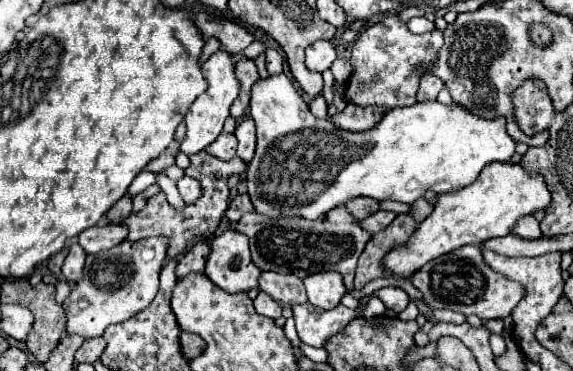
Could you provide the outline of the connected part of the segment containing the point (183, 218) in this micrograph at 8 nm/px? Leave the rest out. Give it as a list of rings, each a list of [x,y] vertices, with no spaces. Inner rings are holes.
[[[200,151],[196,155],[190,155],[190,167],[186,169],[186,175],[198,179],[202,183],[202,197],[200,201],[196,201],[194,205],[188,205],[184,211],[176,211],[167,201],[165,194],[161,191],[156,197],[150,197],[146,207],[138,213],[132,213],[130,217],[126,217],[124,225],[128,229],[128,239],[130,241],[138,241],[144,237],[152,237],[152,235],[166,235],[170,239],[170,247],[168,247],[168,257],[176,259],[178,255],[182,255],[190,245],[198,243],[198,241],[206,241],[208,245],[212,243],[212,239],[216,237],[216,229],[222,223],[222,217],[226,215],[228,209],[228,201],[230,201],[230,189],[228,189],[228,177],[238,173],[242,175],[246,171],[246,163],[242,159],[230,159],[230,161],[220,161],[216,157],[212,157],[206,151]]]

